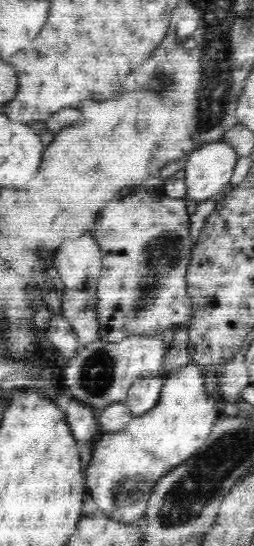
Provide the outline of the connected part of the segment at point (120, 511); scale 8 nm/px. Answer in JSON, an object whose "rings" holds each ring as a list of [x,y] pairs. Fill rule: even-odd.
{"rings":[[[194,362],[170,373],[163,374],[164,380],[160,398],[154,408],[139,417],[134,417],[122,431],[100,433],[94,442],[91,459],[83,466],[86,475],[86,488],[104,516],[124,523],[135,523],[148,511],[150,495],[153,494],[158,480],[179,464],[185,463],[200,446],[208,440],[214,422],[218,418],[216,398],[206,391],[204,369]]]}

